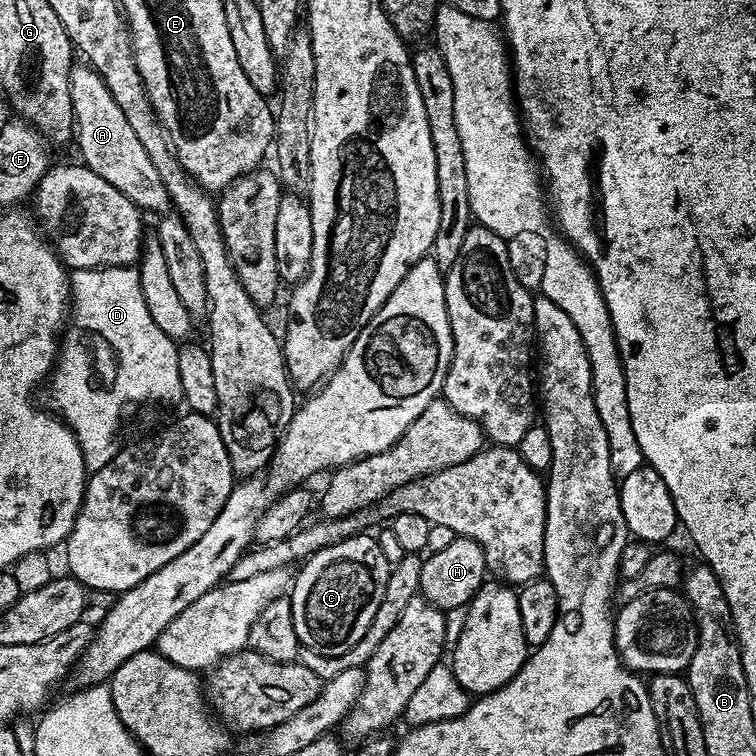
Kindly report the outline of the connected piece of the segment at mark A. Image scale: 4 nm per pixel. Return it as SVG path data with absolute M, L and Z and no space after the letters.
M86 64L73 65L71 72L71 105L74 106L76 130L74 140L76 147L80 150L81 161L88 168L98 174L100 178L109 182L110 186L115 186L122 194L126 195L138 209L142 212L150 210L155 214L166 214L171 211L171 200L169 192L166 190L162 176L151 162L149 154L143 149L142 142L138 139L138 134L131 129L130 122L126 119L126 114L119 109L117 102L110 95L110 90L93 69Z

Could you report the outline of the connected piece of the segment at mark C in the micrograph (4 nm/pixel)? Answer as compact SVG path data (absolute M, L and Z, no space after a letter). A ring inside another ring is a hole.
M357 534L318 549L299 565L290 589L294 634L303 647L323 656L346 654L370 630L386 594L390 565L376 536Z

